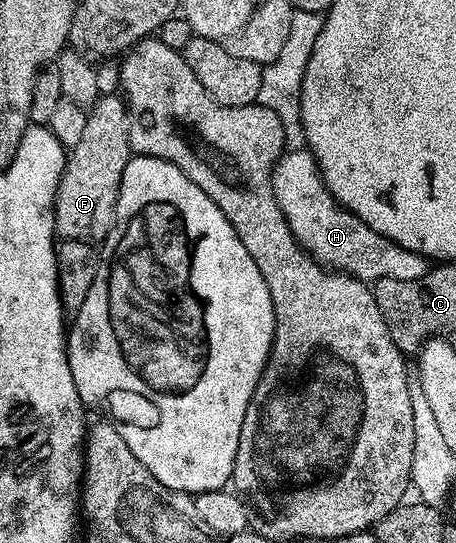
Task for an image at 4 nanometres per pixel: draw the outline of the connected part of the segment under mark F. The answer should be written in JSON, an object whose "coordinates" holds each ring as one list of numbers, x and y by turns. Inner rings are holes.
{"coordinates":[[100,94,86,114,81,141,70,148,55,194,55,233,63,241,102,241,107,238,115,220,119,182,133,154,129,145,127,105,118,94]]}

